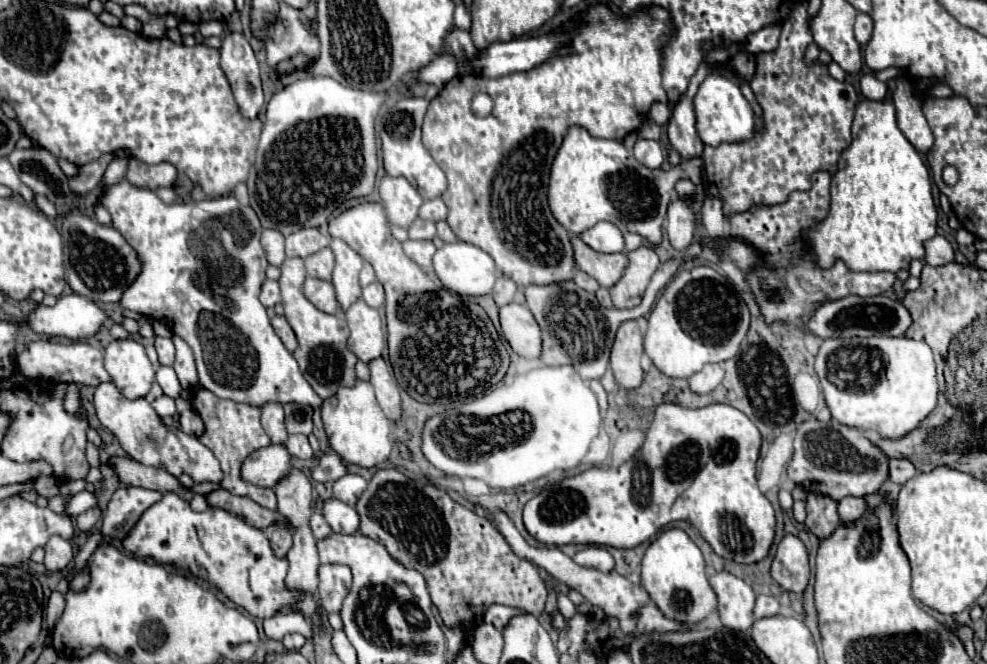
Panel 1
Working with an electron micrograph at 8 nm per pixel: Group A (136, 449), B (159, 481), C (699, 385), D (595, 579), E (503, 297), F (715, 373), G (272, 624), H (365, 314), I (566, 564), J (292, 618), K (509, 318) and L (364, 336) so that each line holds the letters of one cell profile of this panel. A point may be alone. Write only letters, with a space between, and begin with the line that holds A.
A
B
C F
D I
E
G J
H L
K

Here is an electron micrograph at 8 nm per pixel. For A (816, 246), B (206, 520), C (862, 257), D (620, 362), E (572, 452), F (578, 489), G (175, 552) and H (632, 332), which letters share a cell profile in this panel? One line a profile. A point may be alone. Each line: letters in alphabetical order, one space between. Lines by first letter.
A C
B G
D H
E
F

